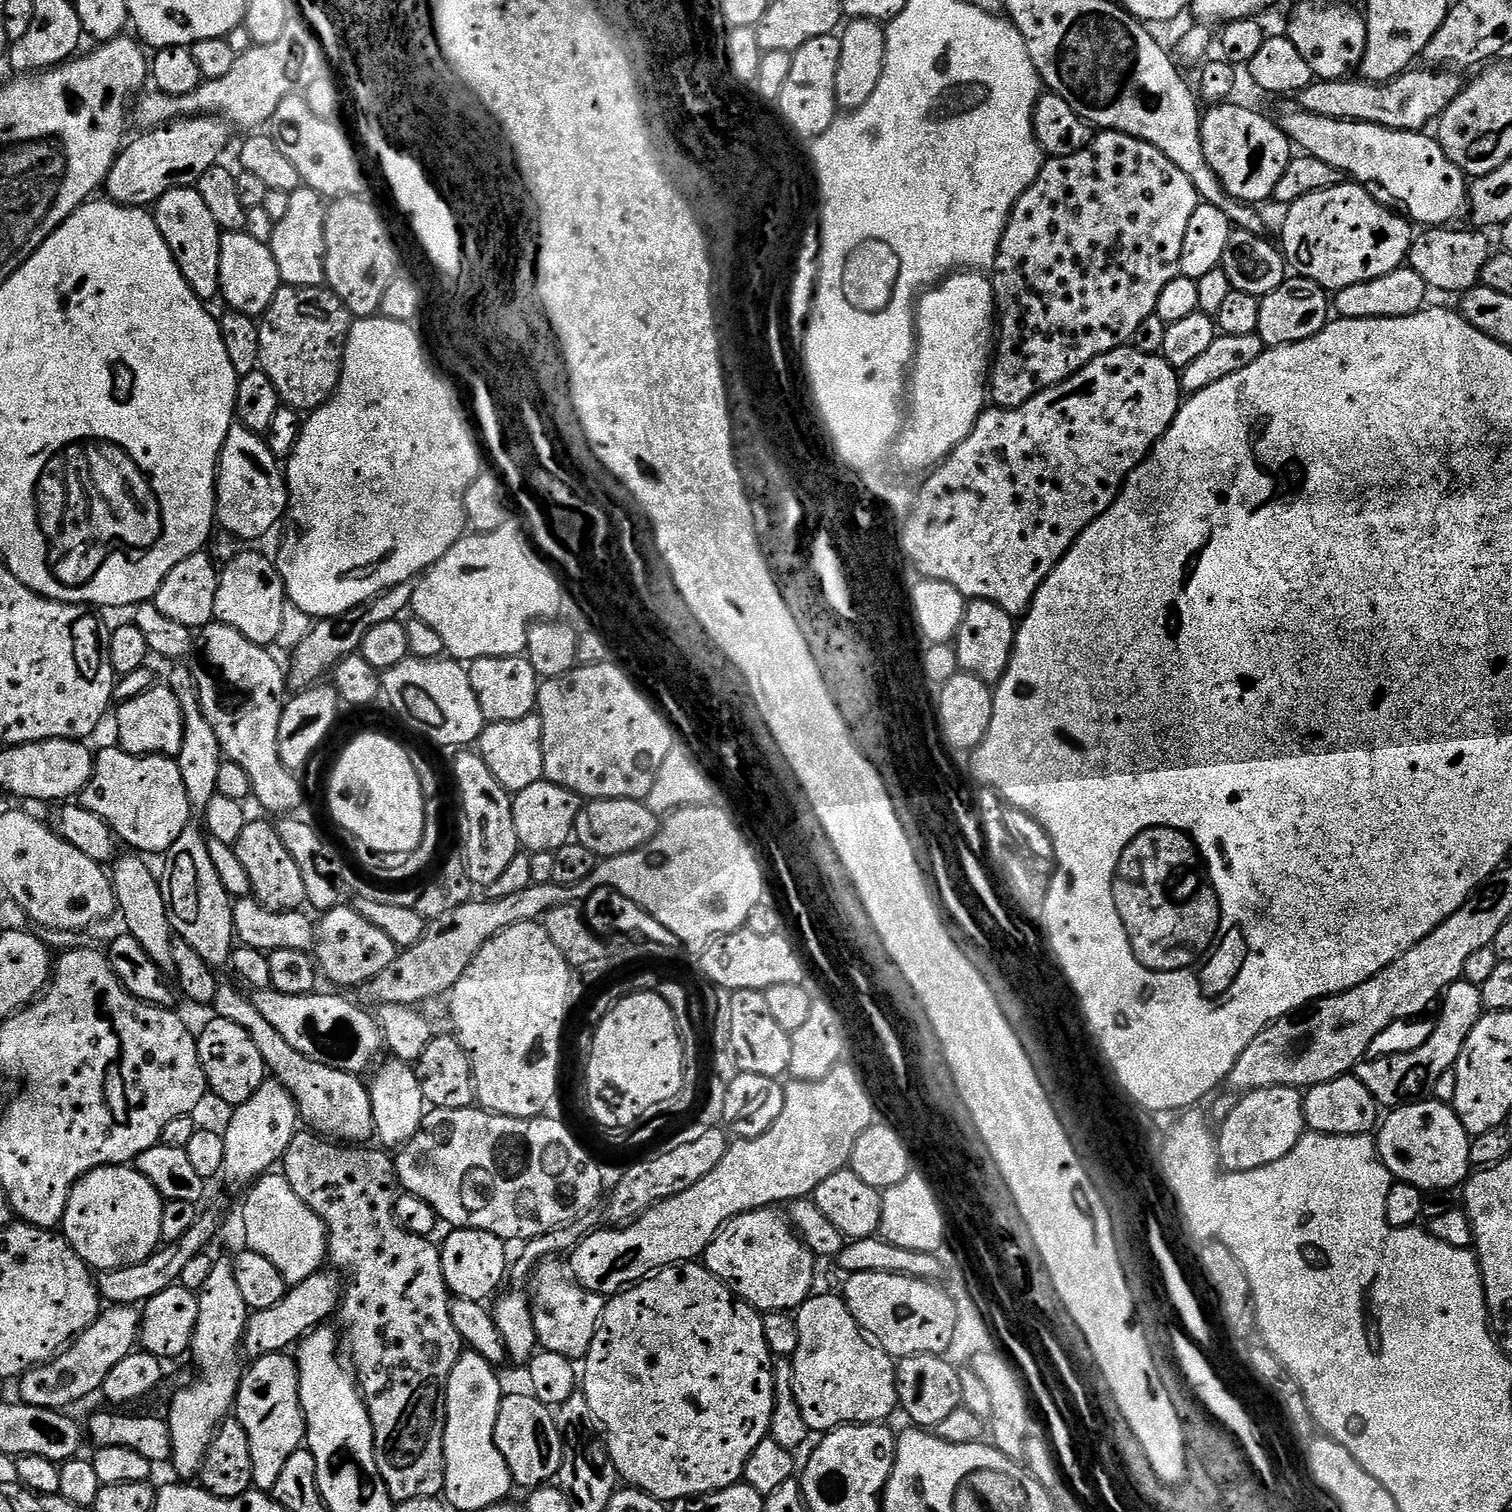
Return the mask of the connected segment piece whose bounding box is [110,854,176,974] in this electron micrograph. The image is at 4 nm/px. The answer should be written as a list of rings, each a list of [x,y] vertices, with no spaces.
[[[117,855],[110,868],[110,879],[112,888],[116,892],[116,907],[119,915],[124,915],[124,924],[128,927],[125,928],[127,935],[133,936],[138,946],[142,946],[142,950],[150,954],[153,962],[160,967],[161,973],[175,973],[174,933],[166,910],[166,902],[162,898],[157,873],[155,871],[152,873],[152,868],[144,861],[147,859],[143,855],[128,855],[132,856]]]

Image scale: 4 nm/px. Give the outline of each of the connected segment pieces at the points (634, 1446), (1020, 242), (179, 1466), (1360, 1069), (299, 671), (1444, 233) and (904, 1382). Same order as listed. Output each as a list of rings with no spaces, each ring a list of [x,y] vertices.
[[[685,1262],[671,1268],[660,1269],[659,1272],[641,1280],[639,1284],[631,1285],[627,1290],[617,1292],[615,1296],[611,1297],[605,1303],[600,1325],[594,1334],[594,1342],[590,1342],[590,1350],[582,1361],[582,1391],[586,1394],[586,1402],[590,1402],[590,1410],[594,1410],[599,1427],[606,1437],[608,1452],[612,1455],[612,1461],[616,1467],[619,1479],[627,1482],[631,1487],[640,1489],[641,1492],[647,1492],[655,1500],[671,1502],[673,1500],[681,1500],[687,1496],[701,1496],[707,1492],[717,1492],[723,1488],[728,1488],[731,1484],[741,1483],[744,1475],[744,1467],[746,1466],[746,1458],[750,1458],[750,1454],[754,1454],[754,1446],[758,1446],[758,1442],[762,1442],[769,1435],[768,1427],[772,1421],[772,1407],[774,1406],[774,1398],[776,1397],[776,1387],[772,1381],[773,1371],[774,1357],[770,1349],[768,1349],[768,1343],[766,1342],[763,1315],[757,1312],[751,1304],[747,1304],[745,1300],[740,1299],[725,1281],[718,1279],[714,1273],[709,1272],[703,1263]]]
[[[1111,130],[1101,131],[1093,135],[1090,143],[1082,150],[1069,156],[1054,156],[1045,159],[1038,178],[1018,198],[1012,216],[1008,219],[1006,230],[1002,234],[1000,249],[996,255],[996,263],[990,269],[992,289],[996,295],[998,313],[998,343],[994,348],[994,359],[990,364],[990,400],[997,408],[1017,408],[1034,398],[1042,390],[1061,384],[1070,378],[1082,366],[1094,362],[1102,354],[1115,348],[1123,348],[1131,341],[1134,330],[1139,324],[1150,318],[1158,306],[1158,297],[1162,289],[1180,275],[1180,259],[1182,258],[1182,241],[1186,238],[1186,225],[1194,210],[1202,203],[1200,195],[1194,190],[1194,182],[1166,154],[1162,154],[1152,144],[1142,142],[1133,136]]]
[[[217,1257],[212,1264],[208,1278],[200,1287],[197,1293],[199,1298],[198,1322],[195,1323],[194,1334],[192,1335],[192,1347],[190,1357],[196,1363],[196,1377],[189,1382],[185,1388],[180,1388],[172,1396],[172,1401],[168,1404],[166,1419],[170,1430],[170,1442],[172,1443],[172,1458],[170,1467],[177,1472],[177,1477],[195,1477],[204,1464],[204,1459],[208,1453],[210,1442],[216,1436],[216,1429],[219,1428],[223,1420],[229,1419],[233,1411],[236,1395],[240,1389],[240,1356],[242,1357],[242,1345],[244,1343],[245,1326],[248,1324],[250,1309],[248,1303],[239,1289],[238,1282],[235,1281],[232,1260]]]
[[[1463,978],[1454,981],[1446,989],[1439,1008],[1440,1017],[1435,1018],[1433,1033],[1424,1045],[1409,1053],[1396,1053],[1377,1060],[1363,1059],[1356,1065],[1356,1079],[1362,1082],[1362,1086],[1366,1086],[1366,1090],[1370,1090],[1370,1094],[1374,1094],[1377,1105],[1391,1110],[1427,1097],[1434,1082],[1438,1082],[1446,1070],[1455,1068],[1458,1054],[1462,1054],[1462,1046],[1466,1046],[1466,1038],[1470,1038],[1470,1030],[1478,1026],[1481,1016],[1486,1012],[1480,986]]]
[[[412,582],[399,584],[386,589],[385,592],[378,593],[374,598],[370,598],[358,606],[354,606],[349,612],[342,613],[341,616],[317,619],[314,626],[302,638],[302,642],[290,652],[290,657],[292,657],[291,687],[293,684],[293,689],[296,690],[311,688],[317,682],[323,681],[320,679],[327,672],[329,675],[339,660],[343,660],[345,656],[359,653],[362,638],[366,638],[370,629],[379,626],[382,622],[400,620],[403,617],[403,612],[407,613],[411,609],[412,595],[415,589],[416,584]]]
[[[1428,226],[1417,231],[1408,251],[1407,267],[1413,268],[1429,289],[1455,294],[1469,292],[1480,284],[1482,270],[1494,252],[1483,231],[1472,231],[1476,232],[1459,232],[1456,226]]]
[[[918,1354],[903,1357],[896,1364],[896,1398],[899,1411],[912,1419],[921,1430],[934,1430],[950,1413],[962,1406],[962,1378],[960,1368],[944,1360],[943,1355]]]

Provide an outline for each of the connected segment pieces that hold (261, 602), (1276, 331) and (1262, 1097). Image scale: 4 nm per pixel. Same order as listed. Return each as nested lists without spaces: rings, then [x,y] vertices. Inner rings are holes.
[[[242,552],[220,572],[214,618],[238,629],[256,645],[269,647],[275,643],[280,632],[283,606],[287,600],[285,584],[273,559],[258,552]]]
[[[1292,274],[1284,279],[1278,290],[1270,290],[1270,294],[1260,297],[1256,335],[1260,337],[1260,343],[1265,349],[1277,348],[1314,338],[1314,334],[1321,332],[1329,323],[1329,293],[1322,286],[1318,286],[1318,282]]]
[[[1260,1088],[1241,1095],[1238,1106],[1219,1125],[1218,1147],[1221,1165],[1230,1172],[1258,1170],[1286,1158],[1305,1135],[1304,1097],[1299,1088]]]

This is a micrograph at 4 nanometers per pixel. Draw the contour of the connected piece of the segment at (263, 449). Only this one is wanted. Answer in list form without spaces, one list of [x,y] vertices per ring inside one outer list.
[[[239,422],[233,423],[220,451],[220,467],[216,469],[216,522],[240,540],[260,540],[276,523],[285,519],[288,511],[288,481],[281,461],[271,452],[267,439],[259,432],[251,432]]]

